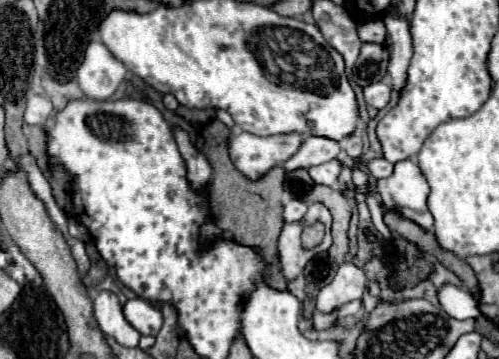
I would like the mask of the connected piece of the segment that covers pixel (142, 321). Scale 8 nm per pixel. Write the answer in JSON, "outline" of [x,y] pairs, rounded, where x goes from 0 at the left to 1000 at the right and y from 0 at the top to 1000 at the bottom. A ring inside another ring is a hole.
{"outline":[[[283,830],[255,836],[255,847],[246,852],[246,875],[255,897],[271,908],[271,919],[279,919],[279,930],[287,936],[315,936],[315,925],[327,908],[323,864]]]}

